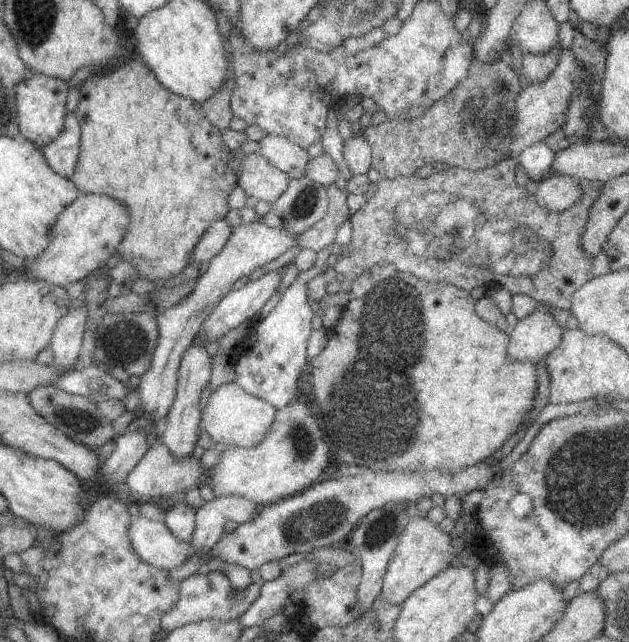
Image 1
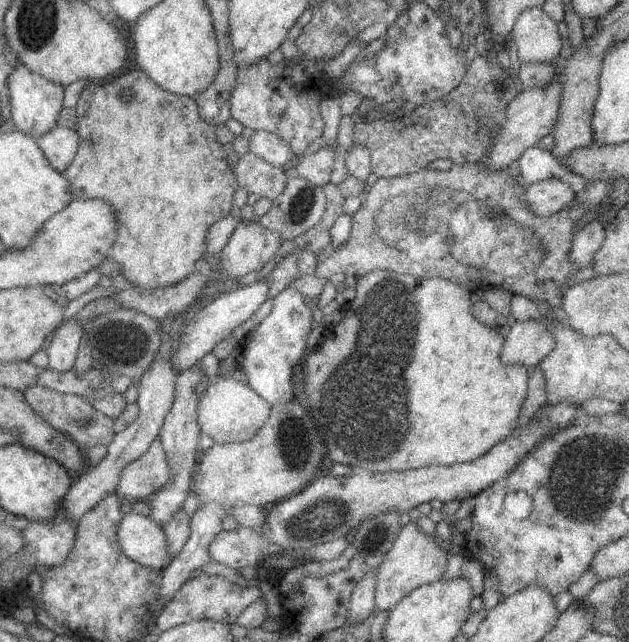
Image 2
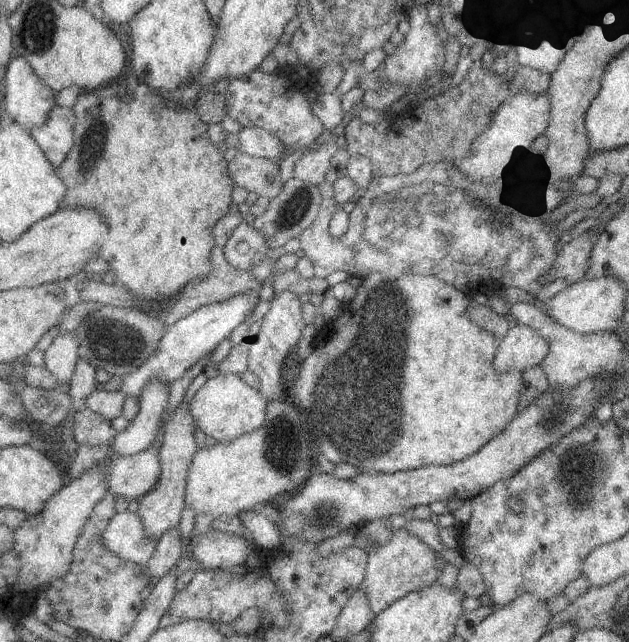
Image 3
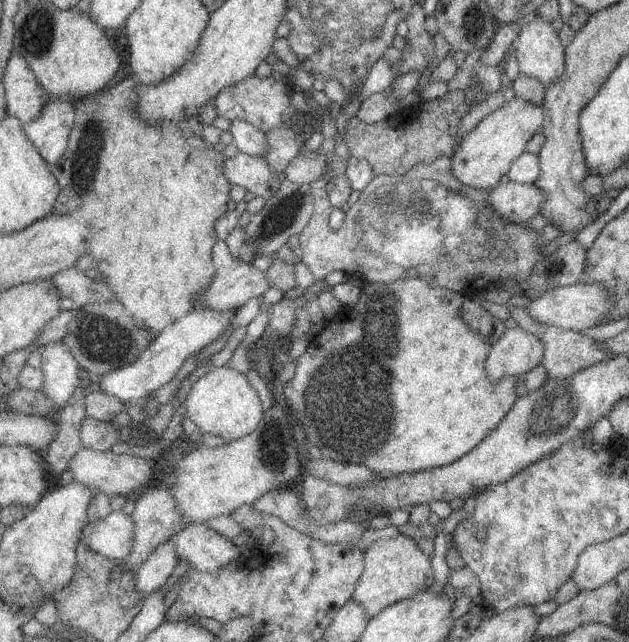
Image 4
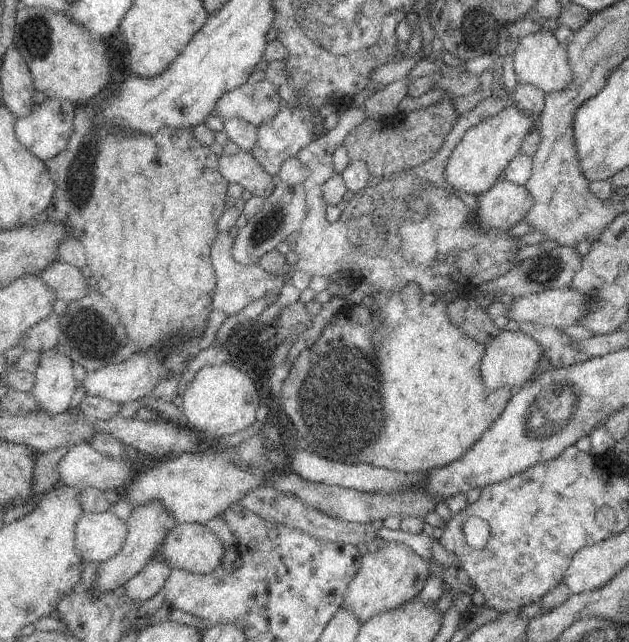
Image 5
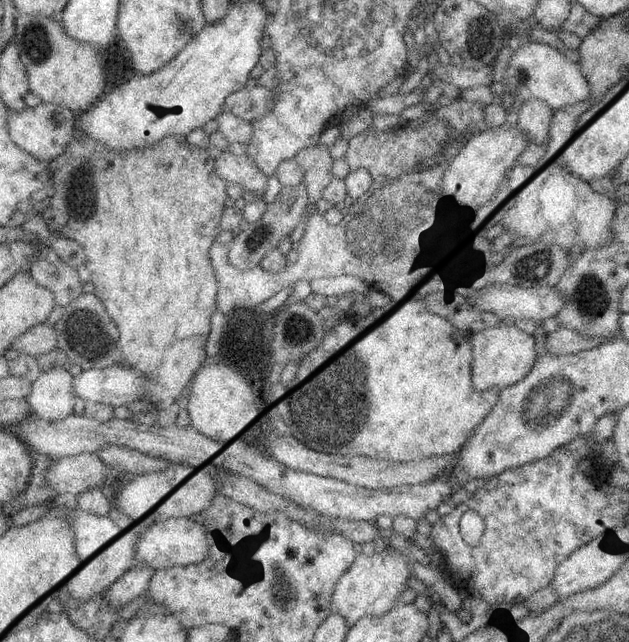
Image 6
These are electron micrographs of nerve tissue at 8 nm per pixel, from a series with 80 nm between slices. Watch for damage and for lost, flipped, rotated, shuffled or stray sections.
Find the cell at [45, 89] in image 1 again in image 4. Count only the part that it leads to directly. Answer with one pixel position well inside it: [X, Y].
[25, 99]

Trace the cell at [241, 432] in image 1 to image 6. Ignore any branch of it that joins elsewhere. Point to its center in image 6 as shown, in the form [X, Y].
[222, 405]

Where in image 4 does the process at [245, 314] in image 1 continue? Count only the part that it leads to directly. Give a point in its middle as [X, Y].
[160, 363]

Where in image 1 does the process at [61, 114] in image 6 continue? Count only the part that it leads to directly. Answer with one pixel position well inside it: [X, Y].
[62, 155]

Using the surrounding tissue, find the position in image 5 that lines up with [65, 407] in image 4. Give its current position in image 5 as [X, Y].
[65, 407]

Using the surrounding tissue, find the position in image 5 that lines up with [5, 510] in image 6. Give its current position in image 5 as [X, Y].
[0, 505]

